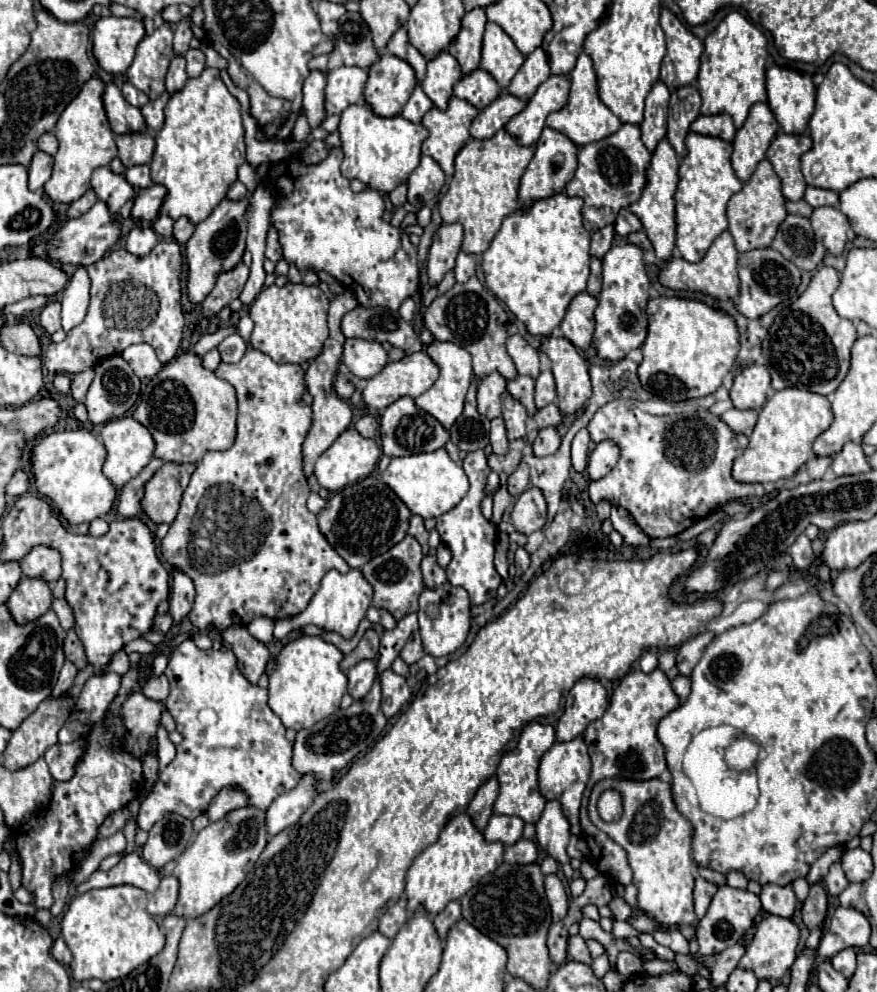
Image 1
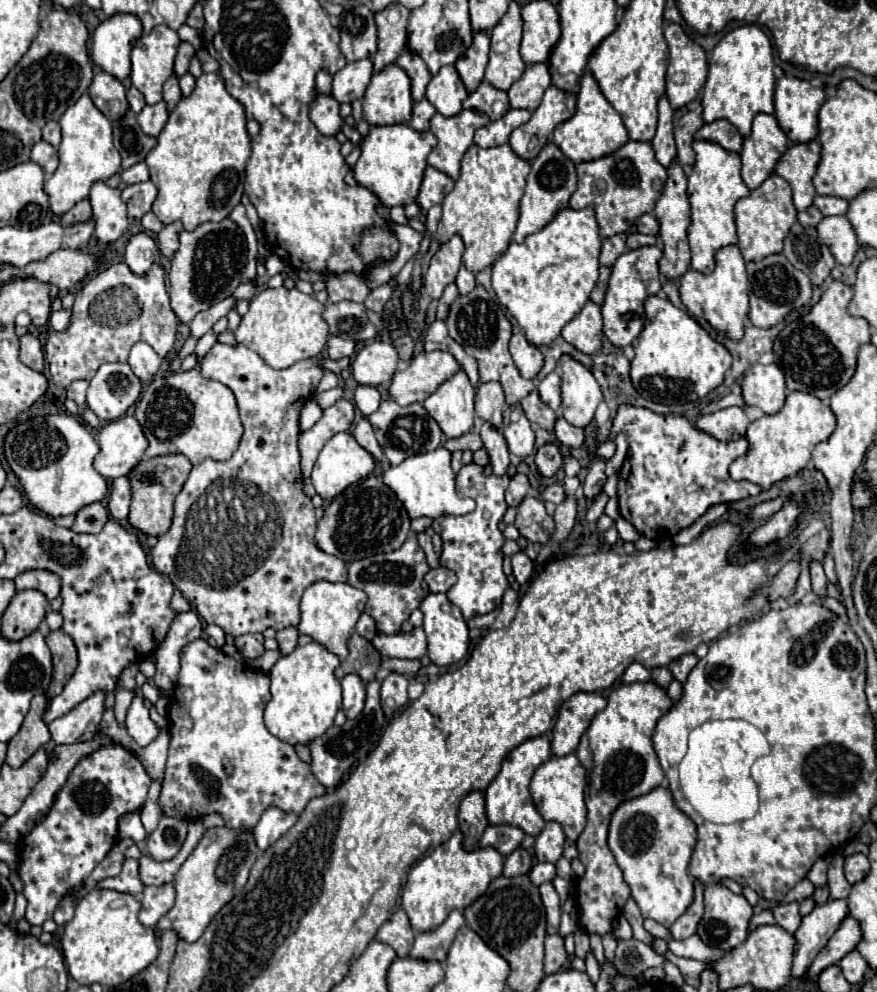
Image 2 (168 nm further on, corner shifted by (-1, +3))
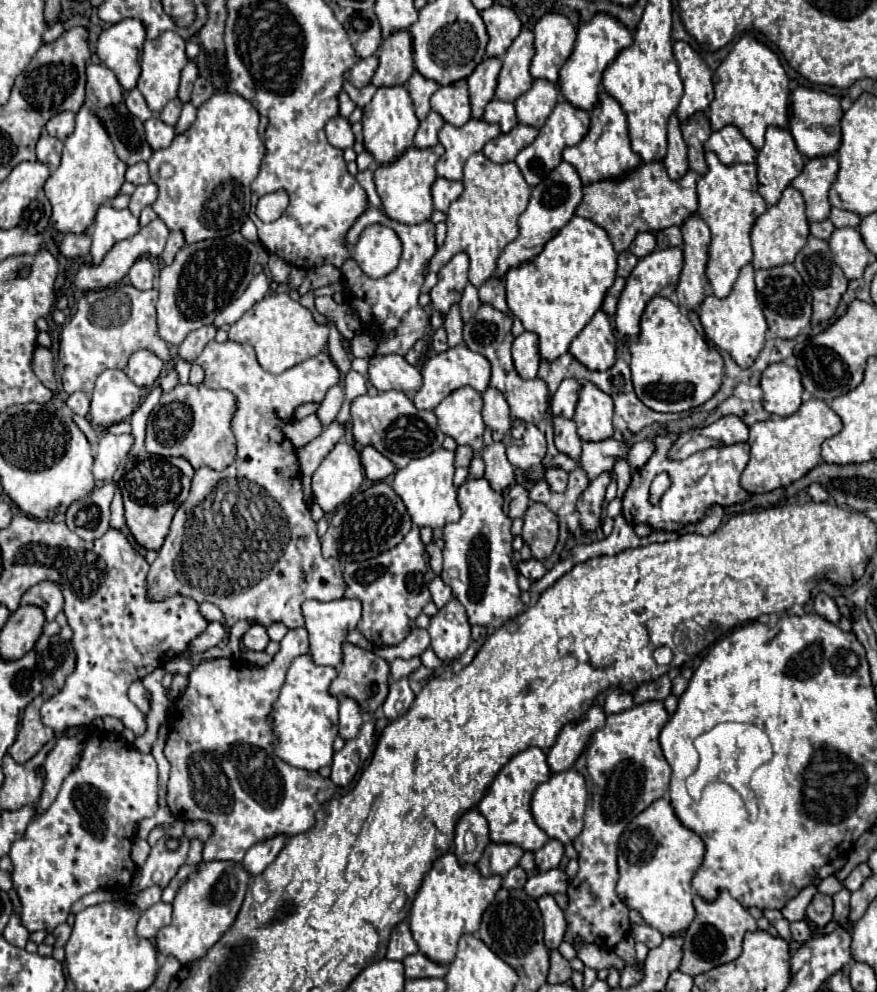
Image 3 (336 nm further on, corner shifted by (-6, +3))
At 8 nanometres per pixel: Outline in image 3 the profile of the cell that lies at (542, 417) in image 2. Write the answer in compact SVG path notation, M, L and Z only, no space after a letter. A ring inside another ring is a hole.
M553 416L553 430L555 430L555 446L559 452L579 460L581 456L581 438L577 436L575 422L563 416Z

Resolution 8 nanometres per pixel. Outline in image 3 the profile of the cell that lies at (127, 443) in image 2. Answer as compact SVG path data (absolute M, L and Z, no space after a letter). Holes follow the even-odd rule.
M103 434L97 446L97 456L93 464L93 476L99 482L107 482L117 472L119 464L129 456L133 448L133 434Z

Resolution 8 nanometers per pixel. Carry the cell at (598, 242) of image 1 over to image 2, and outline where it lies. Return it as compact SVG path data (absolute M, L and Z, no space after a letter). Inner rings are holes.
M616 234L612 238L606 238L602 244L602 254L600 254L600 264L612 268L616 258L626 252L626 234Z

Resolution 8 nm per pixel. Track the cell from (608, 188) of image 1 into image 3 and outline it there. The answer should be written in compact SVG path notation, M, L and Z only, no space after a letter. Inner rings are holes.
M641 162L619 178L607 178L583 186L583 200L577 214L605 228L613 248L621 252L629 248L639 232L657 232L667 226L681 226L683 220L697 210L695 182L697 172L693 170L687 170L679 180L671 180L663 162Z

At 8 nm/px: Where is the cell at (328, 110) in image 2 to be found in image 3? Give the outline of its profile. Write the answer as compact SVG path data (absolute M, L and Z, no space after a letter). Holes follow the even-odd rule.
M335 116L331 118L327 124L325 124L325 132L327 132L327 140L337 146L337 148L351 148L353 142L355 142L355 136L353 136L353 130L351 130L351 124L347 118L343 116Z

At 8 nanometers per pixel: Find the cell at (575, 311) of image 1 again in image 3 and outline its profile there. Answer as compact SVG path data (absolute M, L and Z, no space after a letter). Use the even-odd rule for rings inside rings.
M599 310L571 342L569 352L581 364L589 366L589 370L607 370L615 362L615 346L617 340L613 336L609 316Z

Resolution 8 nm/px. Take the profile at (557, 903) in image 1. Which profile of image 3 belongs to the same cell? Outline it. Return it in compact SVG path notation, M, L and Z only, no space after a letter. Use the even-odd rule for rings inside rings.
M551 894L541 896L537 900L537 904L539 904L539 910L543 914L543 922L545 922L545 946L549 950L553 950L561 944L561 940L565 936L565 930L567 930L565 914Z

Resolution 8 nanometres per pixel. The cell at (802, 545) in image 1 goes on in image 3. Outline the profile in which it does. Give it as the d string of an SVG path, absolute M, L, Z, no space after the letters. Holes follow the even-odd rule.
M819 592L815 596L815 612L821 614L823 618L829 618L829 622L833 622L833 624L837 624L839 618L841 618L835 600L831 596L827 596L825 592Z

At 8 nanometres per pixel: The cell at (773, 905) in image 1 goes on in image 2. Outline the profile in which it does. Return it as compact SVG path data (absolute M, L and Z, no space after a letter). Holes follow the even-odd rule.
M790 902L786 906L776 906L772 908L772 914L776 918L776 924L784 928L786 932L796 932L800 926L800 912L798 912L798 902Z

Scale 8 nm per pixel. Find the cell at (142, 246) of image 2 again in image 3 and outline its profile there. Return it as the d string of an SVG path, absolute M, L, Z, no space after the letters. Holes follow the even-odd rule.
M143 256L139 258L131 270L129 270L129 282L137 288L137 290L149 290L155 286L155 280L157 280L157 268L153 264L151 258Z

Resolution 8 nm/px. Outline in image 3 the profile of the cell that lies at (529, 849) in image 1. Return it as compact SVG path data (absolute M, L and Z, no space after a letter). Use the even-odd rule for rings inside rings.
M515 866L513 870L509 870L503 878L505 888L523 888L525 882L527 882L527 872L521 866Z

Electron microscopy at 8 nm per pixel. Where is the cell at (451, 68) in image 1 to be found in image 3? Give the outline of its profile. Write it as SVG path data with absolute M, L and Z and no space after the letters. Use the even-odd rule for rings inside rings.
M457 80L449 86L439 86L431 98L431 108L453 126L463 126L471 118L471 104L467 94L467 82Z

